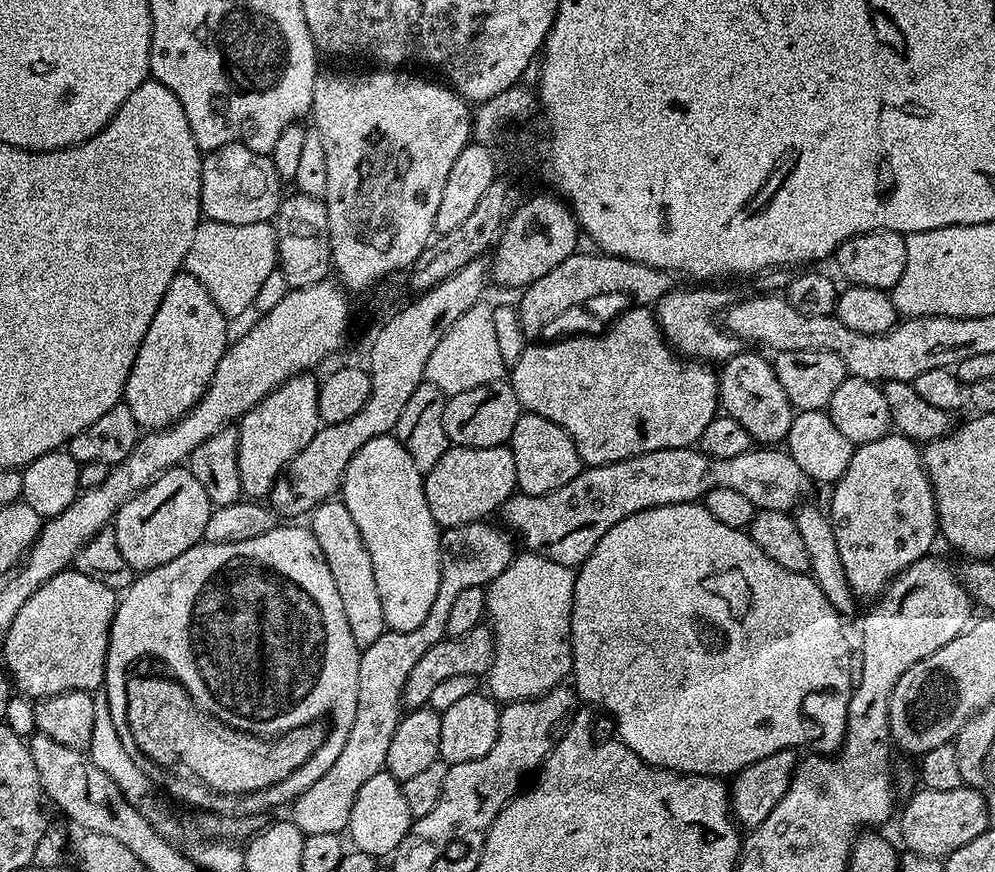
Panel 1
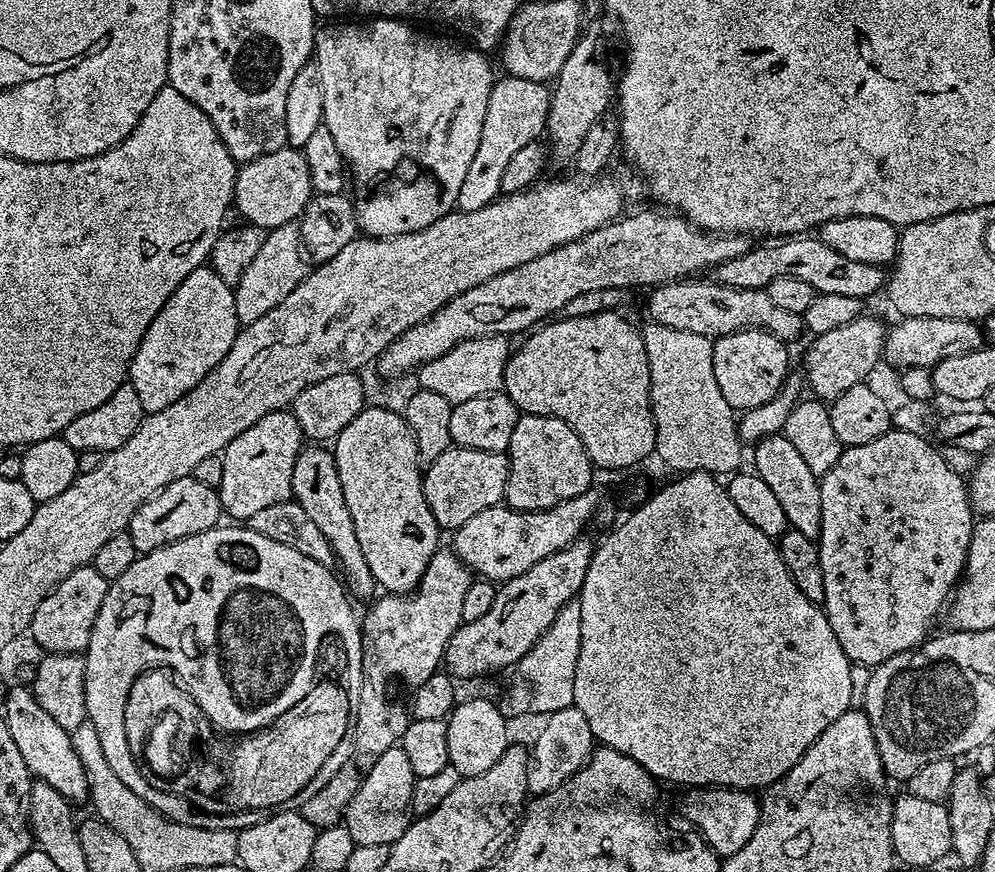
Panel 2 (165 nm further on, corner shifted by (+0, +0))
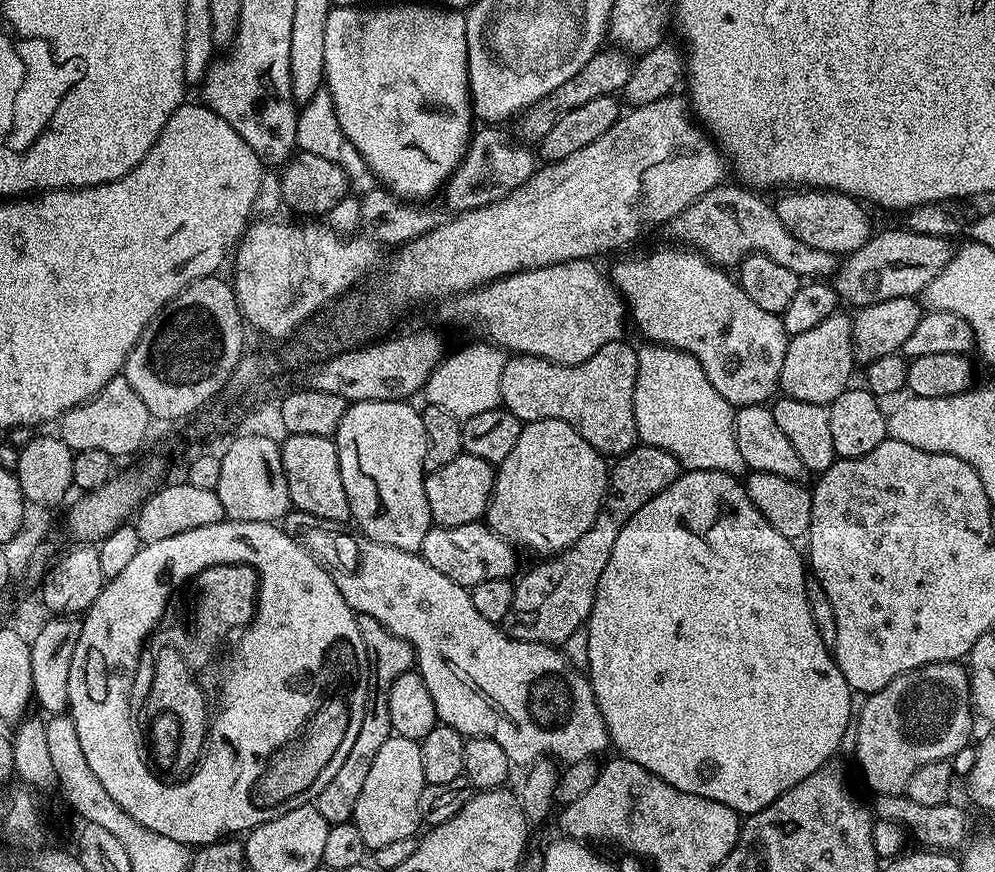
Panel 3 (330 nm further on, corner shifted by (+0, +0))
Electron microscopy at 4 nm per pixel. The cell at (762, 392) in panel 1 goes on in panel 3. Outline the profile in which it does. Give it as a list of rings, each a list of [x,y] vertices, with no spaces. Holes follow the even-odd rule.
[[[684,246],[672,247],[676,248],[656,248],[653,252],[628,256],[610,271],[612,283],[626,301],[631,323],[632,320],[636,323],[645,341],[691,352],[702,370],[706,370],[706,378],[710,378],[714,390],[734,406],[771,401],[778,392],[782,358],[786,358],[790,339],[783,319],[775,312],[762,310],[762,306],[758,306],[733,277],[731,280],[724,273],[727,271],[723,267],[714,264],[707,256]]]

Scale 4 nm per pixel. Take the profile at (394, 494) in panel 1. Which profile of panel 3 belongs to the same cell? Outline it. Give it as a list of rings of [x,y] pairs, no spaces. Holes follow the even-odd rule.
[[[358,400],[349,403],[336,428],[334,439],[342,486],[350,502],[351,519],[356,520],[355,527],[374,542],[394,546],[403,552],[419,553],[422,538],[426,538],[429,528],[433,527],[424,489],[424,459],[428,439],[420,412],[410,405],[411,403],[402,400]]]

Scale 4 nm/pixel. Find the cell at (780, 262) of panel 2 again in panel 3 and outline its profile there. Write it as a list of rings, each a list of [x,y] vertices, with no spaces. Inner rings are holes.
[[[907,226],[877,231],[862,247],[843,257],[842,267],[834,277],[834,287],[841,301],[848,303],[849,300],[855,306],[886,302],[890,298],[916,298],[942,274],[953,251],[953,241],[946,236],[913,232]]]

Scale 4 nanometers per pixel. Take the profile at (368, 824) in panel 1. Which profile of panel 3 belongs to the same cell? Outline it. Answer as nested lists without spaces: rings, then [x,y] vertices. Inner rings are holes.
[[[394,734],[386,742],[382,742],[382,746],[378,746],[378,754],[374,754],[370,774],[366,774],[362,794],[358,794],[352,815],[352,820],[362,833],[362,842],[366,842],[369,850],[386,846],[397,838],[417,835],[416,827],[421,827],[422,824],[418,798],[424,786],[422,754],[417,741]]]

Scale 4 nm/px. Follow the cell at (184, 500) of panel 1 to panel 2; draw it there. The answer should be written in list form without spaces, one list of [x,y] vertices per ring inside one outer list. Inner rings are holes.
[[[193,476],[170,482],[157,496],[151,496],[130,518],[127,532],[134,542],[137,553],[153,552],[194,534],[217,527],[221,523],[222,509],[217,489],[202,486]]]

